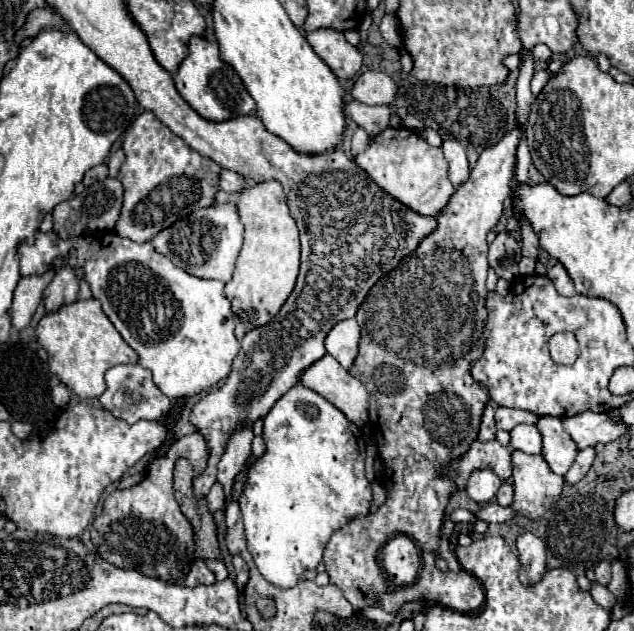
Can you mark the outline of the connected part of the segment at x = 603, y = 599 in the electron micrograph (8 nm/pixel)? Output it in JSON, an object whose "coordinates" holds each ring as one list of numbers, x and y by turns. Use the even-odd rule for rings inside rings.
{"coordinates":[[590,570,590,574,586,574,588,576,588,580,590,580,590,596,594,598,594,602,598,602,602,608,606,608,606,610,612,610,614,608,614,604,616,604,616,598,612,596,612,592,606,588,606,586,602,586,602,584,598,584,598,580,596,580,596,576,594,576,594,572]]}

